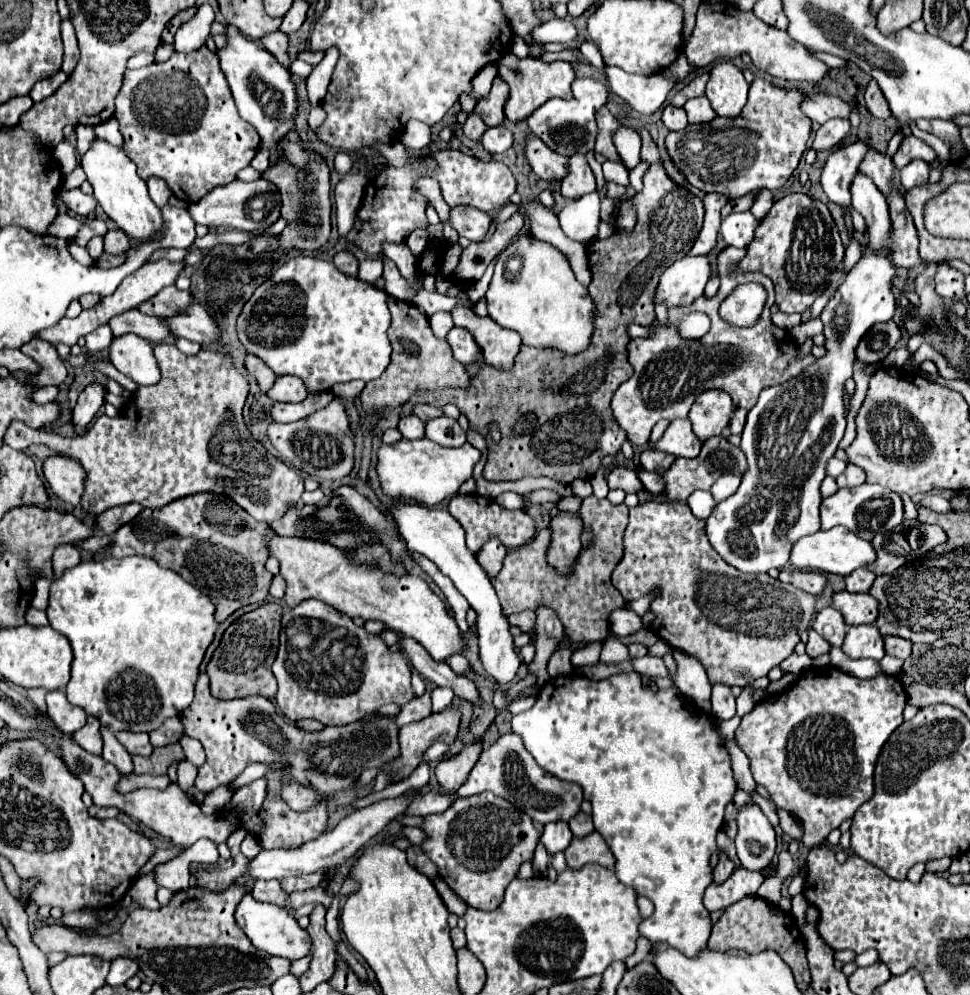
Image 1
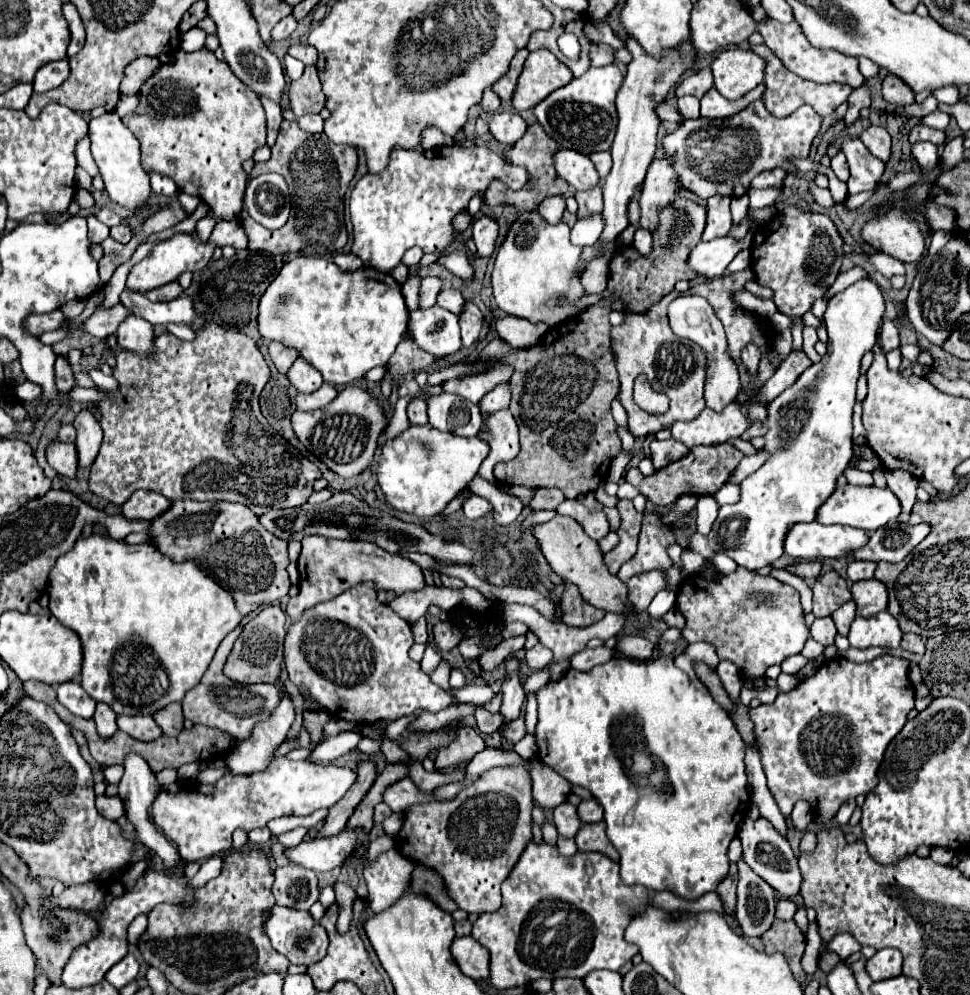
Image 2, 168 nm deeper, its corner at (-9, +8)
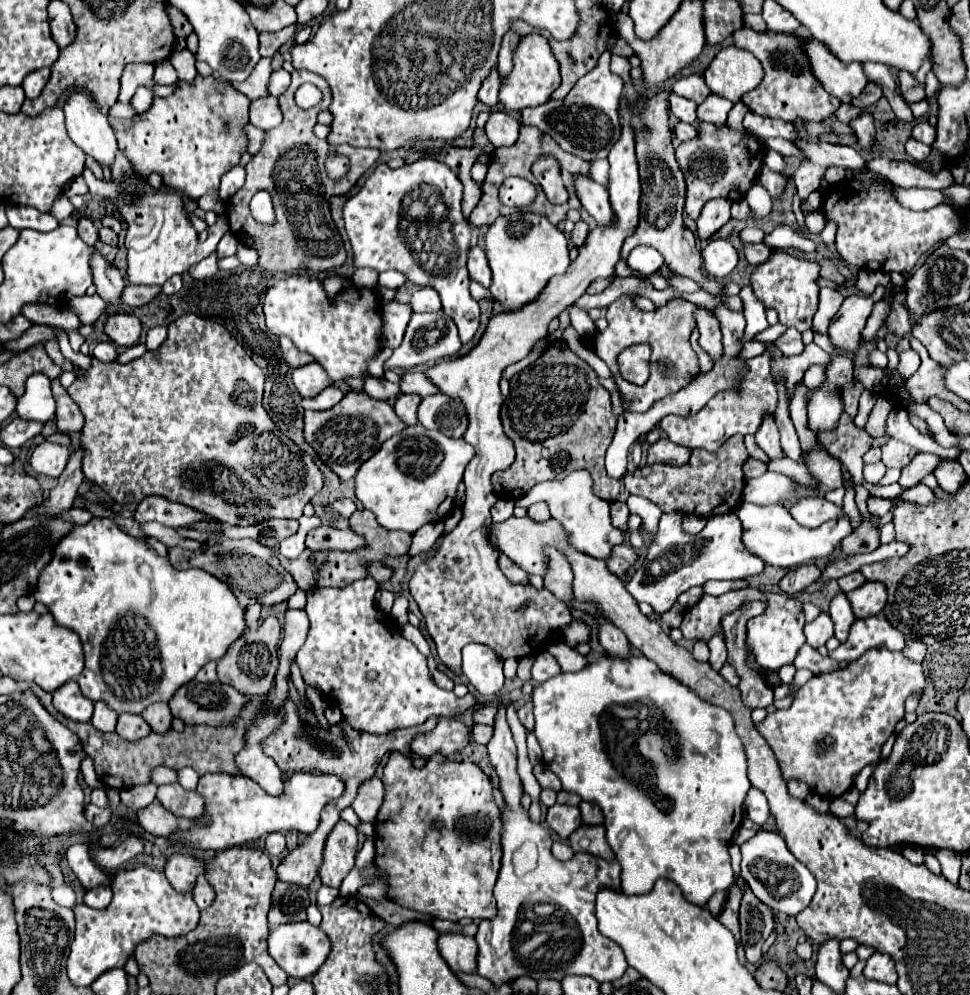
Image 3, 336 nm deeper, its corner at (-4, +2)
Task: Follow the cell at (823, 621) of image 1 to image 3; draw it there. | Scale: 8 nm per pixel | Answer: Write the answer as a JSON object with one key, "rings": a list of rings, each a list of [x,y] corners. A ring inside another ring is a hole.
{"rings":[[[840,592],[840,594],[834,596],[834,600],[830,602],[828,614],[832,616],[832,622],[834,622],[834,628],[836,628],[836,638],[840,642],[844,642],[848,638],[848,632],[850,632],[852,622],[856,620],[854,614],[852,614],[850,602],[848,602],[848,598],[846,598],[844,592]]]}

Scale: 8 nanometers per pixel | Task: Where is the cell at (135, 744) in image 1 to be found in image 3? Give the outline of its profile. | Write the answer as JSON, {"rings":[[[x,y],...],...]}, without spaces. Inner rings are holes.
{"rings":[[[120,714],[118,716],[118,724],[116,724],[116,732],[124,740],[140,740],[146,734],[150,734],[152,728],[148,726],[148,722],[142,716],[136,716],[136,714]]]}

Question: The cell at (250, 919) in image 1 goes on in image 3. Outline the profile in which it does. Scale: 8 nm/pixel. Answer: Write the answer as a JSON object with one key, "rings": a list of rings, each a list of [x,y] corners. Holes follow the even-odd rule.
{"rings":[[[296,922],[296,924],[282,924],[278,928],[274,928],[268,936],[268,950],[270,956],[276,960],[278,966],[282,966],[282,970],[292,976],[292,978],[310,978],[318,972],[318,968],[322,966],[322,962],[328,958],[332,944],[326,938],[326,934],[308,924],[308,922]]]}

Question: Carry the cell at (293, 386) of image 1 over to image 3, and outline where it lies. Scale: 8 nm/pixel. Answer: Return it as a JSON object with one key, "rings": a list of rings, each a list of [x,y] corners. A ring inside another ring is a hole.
{"rings":[[[316,362],[296,368],[292,372],[292,380],[294,380],[294,386],[296,386],[296,390],[300,392],[302,398],[314,398],[324,388],[328,388],[332,384],[326,370]]]}

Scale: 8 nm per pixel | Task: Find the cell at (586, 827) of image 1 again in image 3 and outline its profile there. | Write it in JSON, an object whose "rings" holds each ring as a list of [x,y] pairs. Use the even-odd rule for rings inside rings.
{"rings":[[[582,802],[580,810],[582,810],[582,822],[584,824],[602,824],[604,822],[600,806],[596,806],[592,802]]]}

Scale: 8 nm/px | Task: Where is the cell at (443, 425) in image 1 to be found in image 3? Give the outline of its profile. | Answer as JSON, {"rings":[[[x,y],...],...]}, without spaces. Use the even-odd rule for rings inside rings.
{"rings":[[[442,392],[422,398],[422,402],[418,406],[418,422],[424,428],[440,430],[442,434],[446,434],[450,438],[462,438],[464,430],[468,428],[468,416],[466,416],[466,410],[464,410],[464,404],[460,402],[460,398],[450,398],[446,394],[442,394]]]}

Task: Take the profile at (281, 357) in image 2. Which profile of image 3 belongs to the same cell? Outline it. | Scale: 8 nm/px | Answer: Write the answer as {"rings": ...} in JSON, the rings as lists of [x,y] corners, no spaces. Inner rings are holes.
{"rings":[[[280,338],[280,348],[282,348],[282,354],[284,354],[284,360],[288,362],[290,368],[300,368],[304,364],[310,364],[314,362],[310,354],[304,354],[300,350],[296,350],[296,346],[292,344],[290,338]]]}

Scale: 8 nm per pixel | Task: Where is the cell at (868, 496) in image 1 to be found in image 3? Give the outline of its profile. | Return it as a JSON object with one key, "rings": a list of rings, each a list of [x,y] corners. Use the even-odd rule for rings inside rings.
{"rings":[[[806,496],[790,508],[790,514],[804,528],[818,528],[826,520],[838,518],[842,510],[822,496]]]}

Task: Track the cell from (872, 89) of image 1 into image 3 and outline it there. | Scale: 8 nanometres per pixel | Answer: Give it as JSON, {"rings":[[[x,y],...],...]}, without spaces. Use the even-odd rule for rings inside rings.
{"rings":[[[900,72],[900,94],[906,102],[920,102],[926,98],[924,84],[920,84],[914,74],[908,72]]]}

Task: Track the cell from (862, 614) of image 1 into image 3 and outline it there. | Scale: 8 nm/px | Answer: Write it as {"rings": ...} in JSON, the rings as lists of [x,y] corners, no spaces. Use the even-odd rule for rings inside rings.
{"rings":[[[866,582],[864,586],[848,592],[846,596],[852,604],[856,618],[880,614],[882,608],[886,606],[886,586],[882,582]]]}

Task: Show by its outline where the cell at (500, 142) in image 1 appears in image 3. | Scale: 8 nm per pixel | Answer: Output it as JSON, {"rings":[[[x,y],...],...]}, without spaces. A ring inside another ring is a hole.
{"rings":[[[494,110],[490,112],[490,118],[486,122],[486,136],[490,138],[490,142],[500,148],[500,146],[512,146],[518,138],[518,130],[520,124],[504,110]]]}

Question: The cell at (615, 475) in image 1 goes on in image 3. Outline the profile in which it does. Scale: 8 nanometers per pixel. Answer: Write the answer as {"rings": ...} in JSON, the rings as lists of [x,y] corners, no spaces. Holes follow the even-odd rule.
{"rings":[[[740,434],[728,438],[716,452],[692,450],[690,462],[684,466],[668,466],[668,464],[652,464],[644,468],[636,468],[624,476],[626,490],[636,496],[644,496],[658,504],[662,512],[680,512],[684,516],[716,516],[738,510],[742,502],[744,474],[742,466],[748,460],[748,452],[744,448],[744,438]]]}

